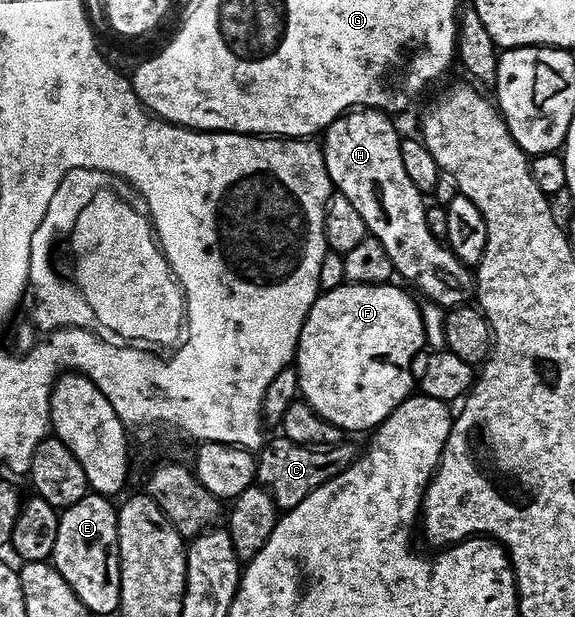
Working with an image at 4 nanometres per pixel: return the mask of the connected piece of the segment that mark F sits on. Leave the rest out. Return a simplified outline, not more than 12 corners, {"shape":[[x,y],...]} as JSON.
{"shape":[[397,283],[318,292],[300,396],[382,425],[415,389],[423,309]]}

